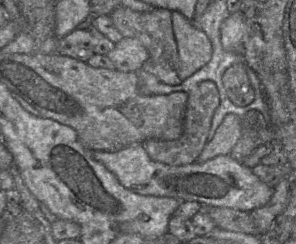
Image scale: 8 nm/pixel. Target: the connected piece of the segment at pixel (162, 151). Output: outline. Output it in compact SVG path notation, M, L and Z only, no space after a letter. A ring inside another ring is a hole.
M206 80L195 86L188 93L188 102L186 104L181 136L176 140L148 139L141 143L150 159L171 166L194 163L208 142L213 115L219 104L220 95L214 82Z

